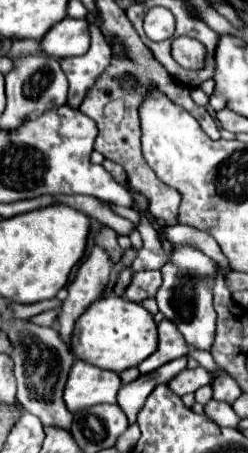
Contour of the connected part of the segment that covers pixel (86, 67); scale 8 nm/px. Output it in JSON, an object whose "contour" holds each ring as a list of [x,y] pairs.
{"contour":[[[90,25],[90,33],[92,33],[92,45],[88,53],[84,53],[84,57],[66,57],[60,61],[70,81],[68,105],[72,105],[74,109],[80,107],[80,101],[84,99],[86,91],[94,85],[96,77],[110,63],[110,45],[106,43],[104,35],[100,35],[100,29],[96,29],[96,25]]]}

